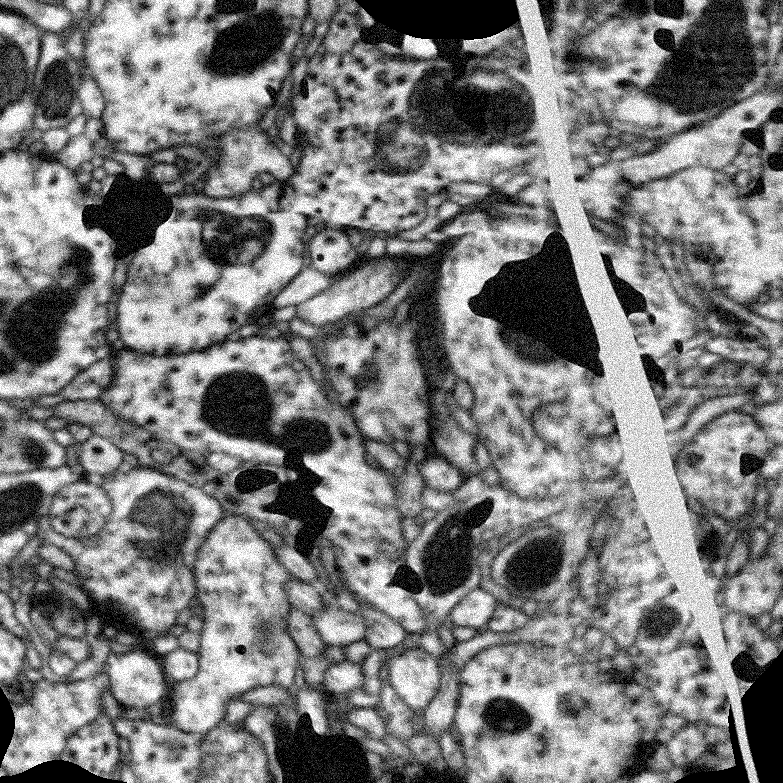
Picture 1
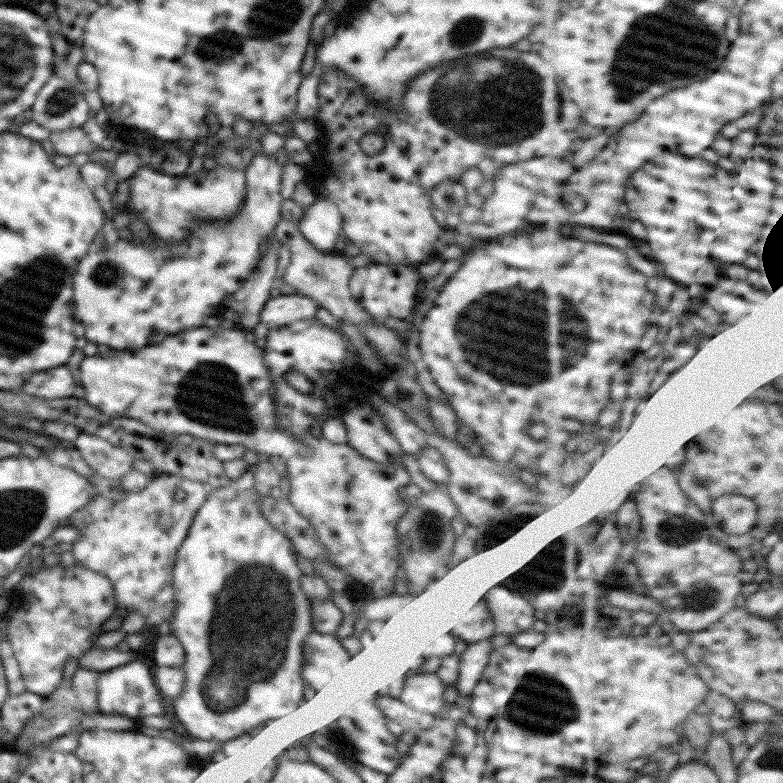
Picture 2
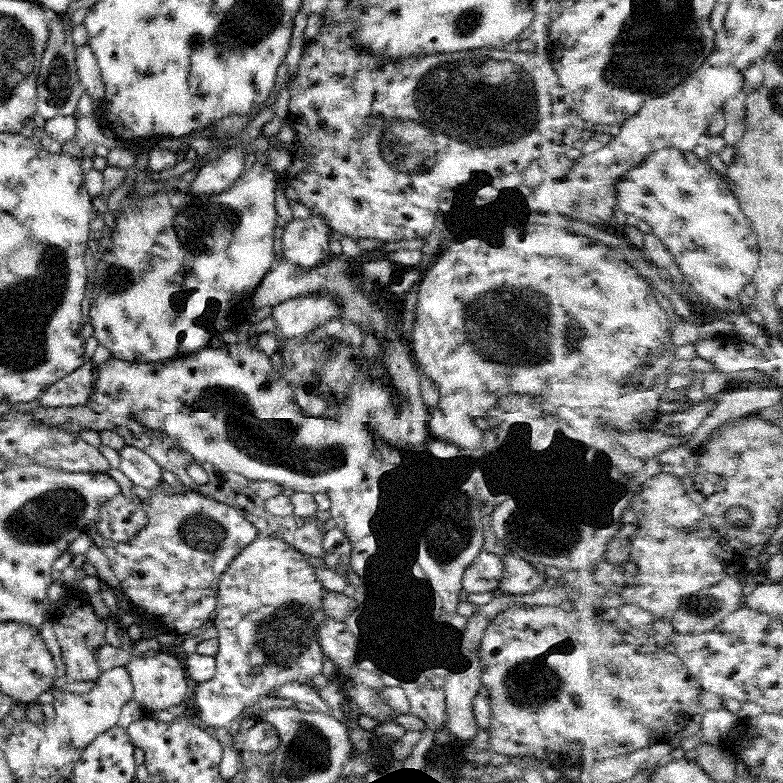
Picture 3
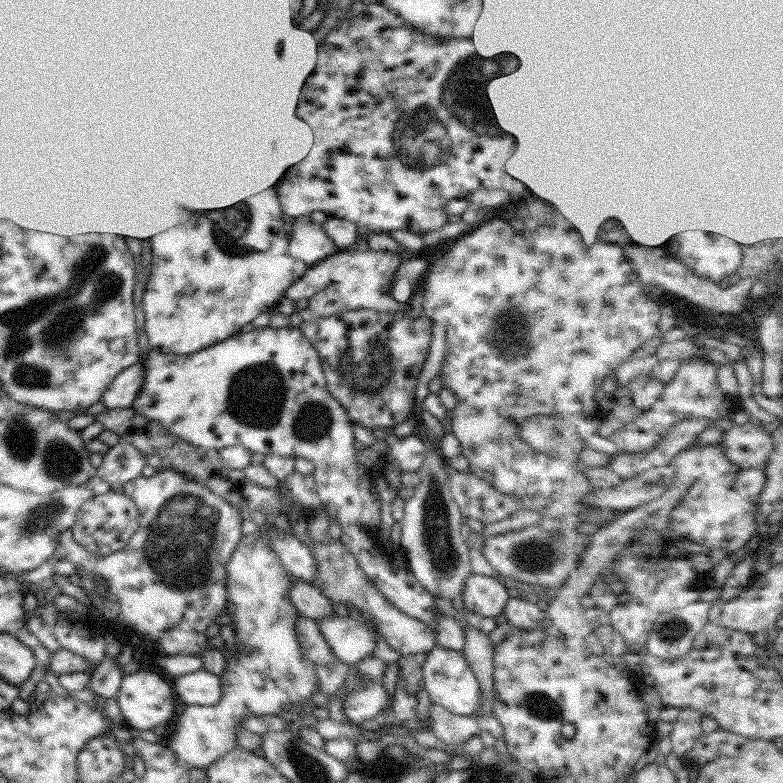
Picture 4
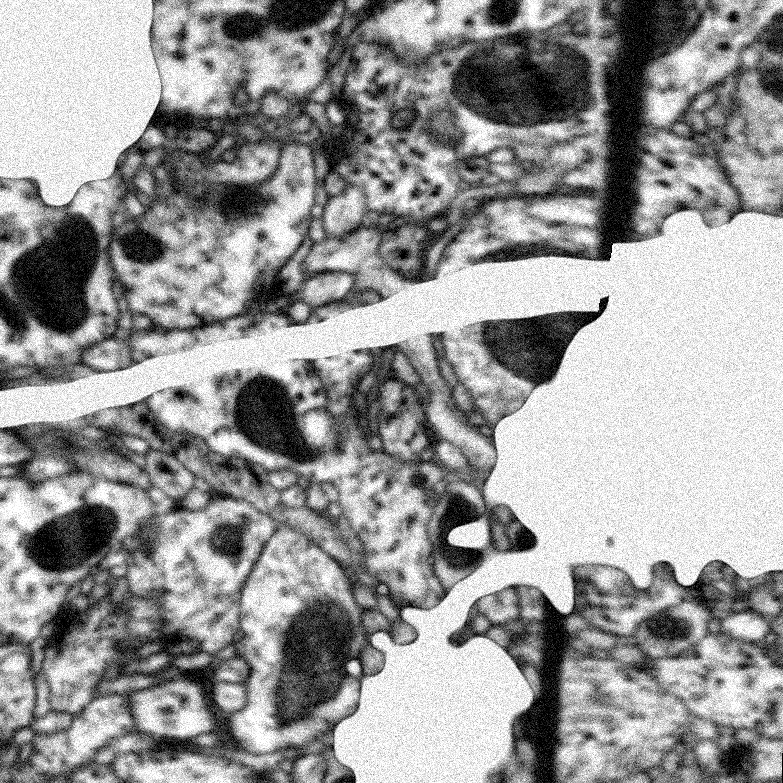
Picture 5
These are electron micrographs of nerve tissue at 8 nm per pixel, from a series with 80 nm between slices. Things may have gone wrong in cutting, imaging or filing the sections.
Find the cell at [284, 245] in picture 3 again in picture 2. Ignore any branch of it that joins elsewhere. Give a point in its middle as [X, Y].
[320, 221]

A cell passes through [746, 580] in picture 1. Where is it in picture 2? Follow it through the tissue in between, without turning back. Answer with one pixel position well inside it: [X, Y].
[767, 603]

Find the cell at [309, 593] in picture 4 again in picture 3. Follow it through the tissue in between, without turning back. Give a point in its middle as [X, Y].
[336, 605]

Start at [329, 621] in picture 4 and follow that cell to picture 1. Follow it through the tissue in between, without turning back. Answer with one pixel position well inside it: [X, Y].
[335, 626]

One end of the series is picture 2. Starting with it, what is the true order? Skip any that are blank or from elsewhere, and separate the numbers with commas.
2, 5, 3, 1, 4

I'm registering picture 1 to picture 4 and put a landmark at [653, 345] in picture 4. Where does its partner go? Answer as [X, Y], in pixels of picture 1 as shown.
[688, 344]

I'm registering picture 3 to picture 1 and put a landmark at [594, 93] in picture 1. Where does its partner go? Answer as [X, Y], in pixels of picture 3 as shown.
[568, 83]

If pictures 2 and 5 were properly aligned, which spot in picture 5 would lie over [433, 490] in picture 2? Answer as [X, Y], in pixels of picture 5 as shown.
[461, 486]

